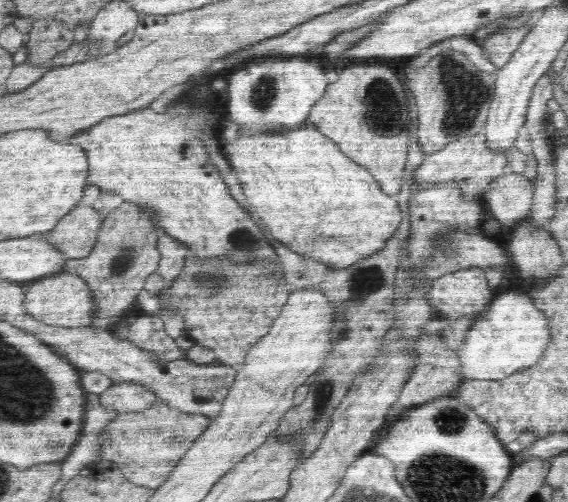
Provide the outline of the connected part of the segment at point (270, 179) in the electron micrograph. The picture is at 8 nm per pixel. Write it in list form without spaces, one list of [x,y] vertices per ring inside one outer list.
[[[301,125],[295,127],[294,131],[278,133],[278,135],[276,135],[276,133],[268,133],[268,135],[266,135],[266,133],[240,134],[234,133],[230,128],[227,128],[226,133],[223,132],[219,138],[221,140],[221,152],[228,158],[230,165],[236,169],[237,177],[244,190],[248,204],[250,204],[251,209],[254,209],[254,214],[256,214],[264,223],[265,227],[270,230],[269,235],[278,239],[286,248],[292,249],[292,251],[300,255],[308,256],[316,260],[316,262],[332,265],[332,267],[336,267],[336,269],[342,269],[342,267],[348,267],[353,265],[353,263],[359,262],[361,259],[364,259],[364,257],[380,251],[380,249],[385,246],[384,241],[398,229],[404,217],[397,200],[383,193],[380,187],[378,187],[378,183],[374,181],[374,177],[372,177],[364,167],[360,167],[358,163],[354,163],[352,159],[348,159],[346,155],[342,155],[342,151],[340,151],[326,135],[322,135],[314,125]]]

